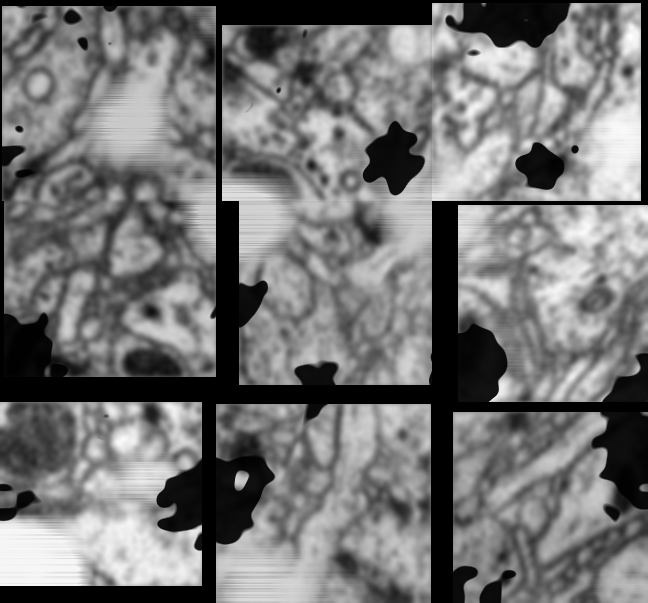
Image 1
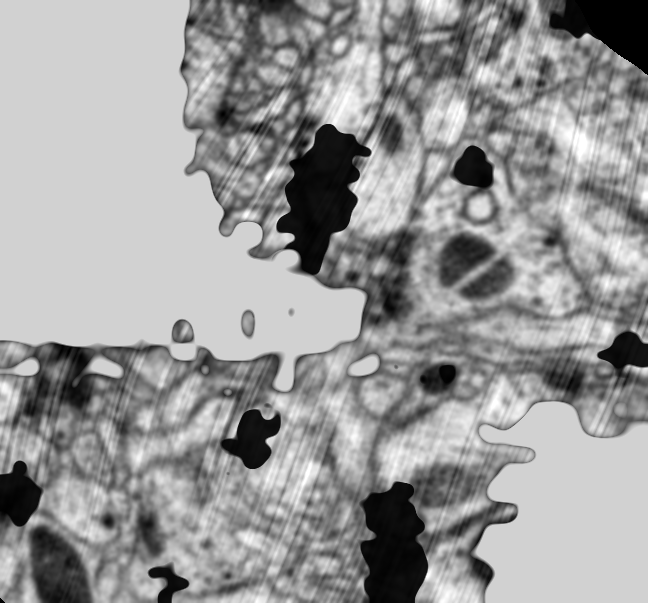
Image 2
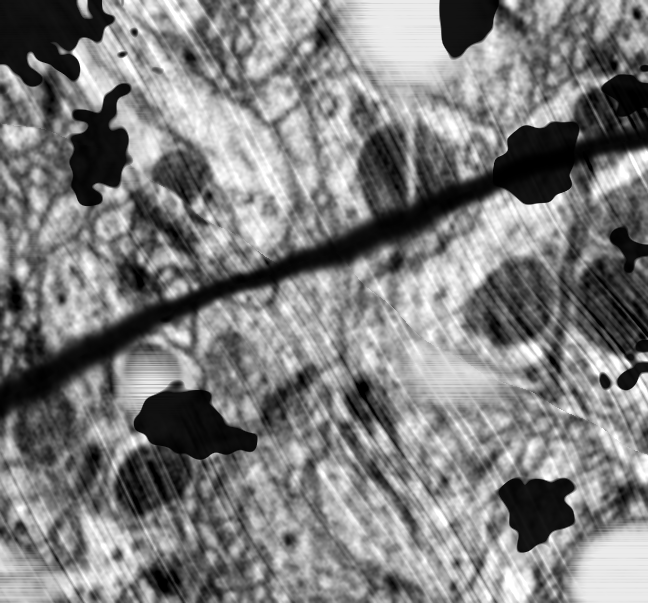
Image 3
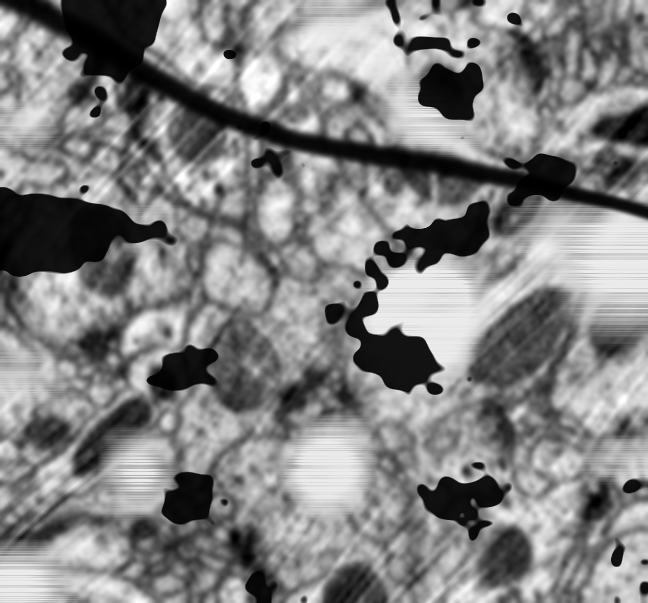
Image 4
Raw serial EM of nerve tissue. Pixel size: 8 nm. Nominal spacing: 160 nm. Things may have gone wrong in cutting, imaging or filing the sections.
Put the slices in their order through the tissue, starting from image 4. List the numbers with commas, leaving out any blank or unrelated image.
4, 3, 2, 1

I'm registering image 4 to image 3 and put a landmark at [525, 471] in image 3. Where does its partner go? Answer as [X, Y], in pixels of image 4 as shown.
[517, 466]

